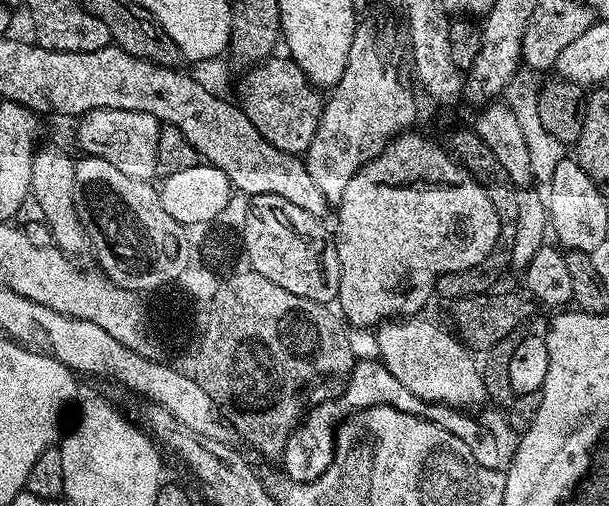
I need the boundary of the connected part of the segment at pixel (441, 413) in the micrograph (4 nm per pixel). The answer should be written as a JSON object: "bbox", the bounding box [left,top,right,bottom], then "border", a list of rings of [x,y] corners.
{"bbox":[344,359,501,469],"border":[[[379,359],[356,360],[352,365],[352,374],[346,381],[344,391],[348,394],[348,400],[352,400],[352,404],[364,404],[367,408],[390,406],[394,410],[402,410],[420,416],[426,422],[434,422],[438,426],[450,430],[450,434],[462,438],[462,442],[466,446],[470,446],[470,454],[474,454],[474,458],[479,464],[494,469],[501,467],[500,444],[496,441],[494,433],[487,432],[472,417],[475,415],[459,408],[451,408],[445,404],[431,404],[422,398],[418,398],[418,394],[410,394],[410,390],[406,390],[406,386],[402,386],[402,382],[398,382],[398,378],[394,378],[394,374],[390,374],[390,370],[386,370]]]}

